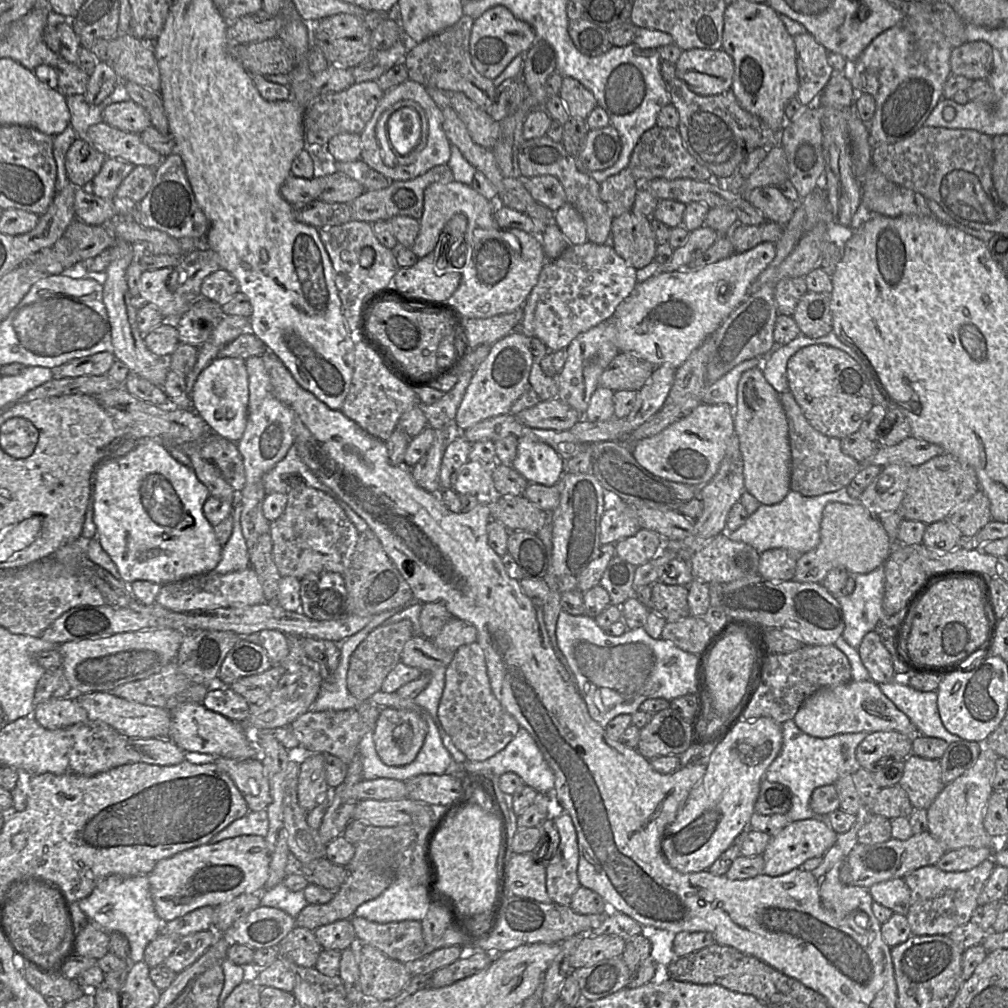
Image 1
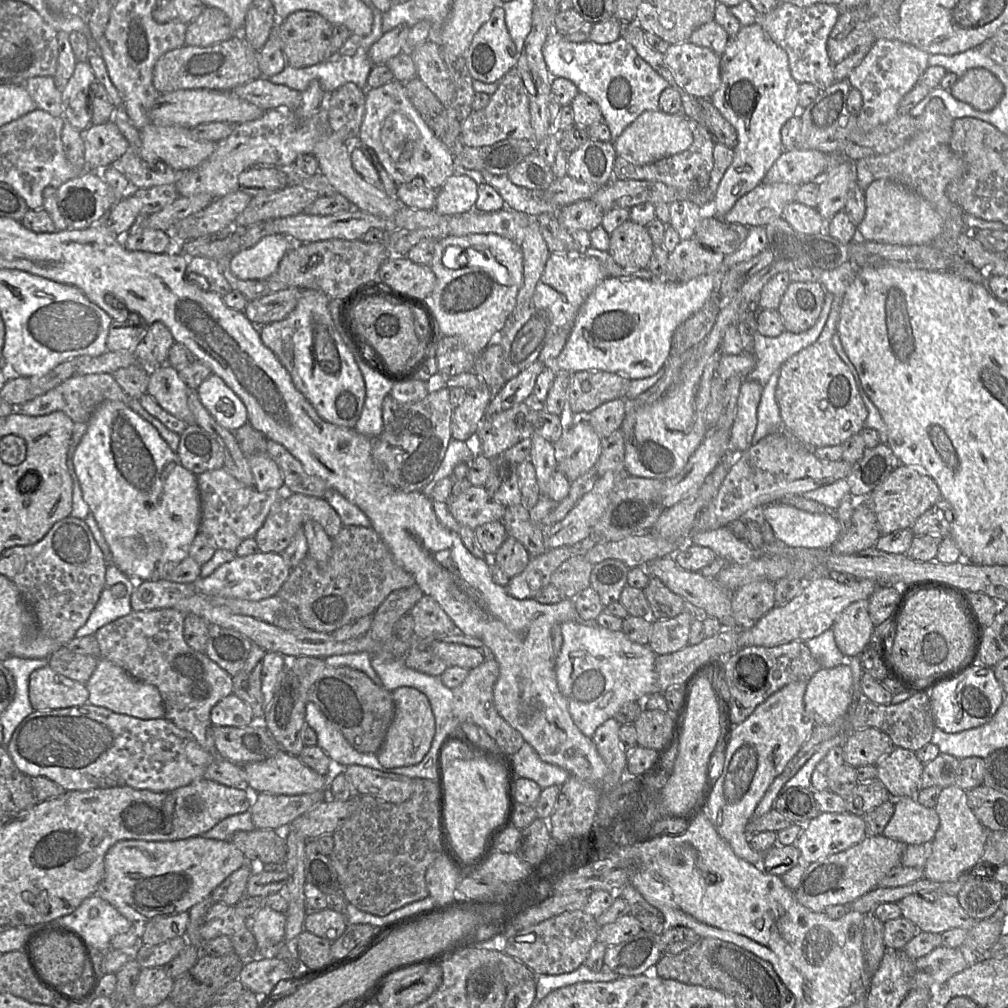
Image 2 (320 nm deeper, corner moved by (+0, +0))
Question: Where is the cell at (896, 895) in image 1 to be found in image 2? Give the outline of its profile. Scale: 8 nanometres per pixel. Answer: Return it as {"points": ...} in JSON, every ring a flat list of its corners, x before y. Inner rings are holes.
{"points":[[945,893,911,894,898,905,901,917,912,922,919,932,942,934,954,928,969,931,977,923,962,909,956,896]]}

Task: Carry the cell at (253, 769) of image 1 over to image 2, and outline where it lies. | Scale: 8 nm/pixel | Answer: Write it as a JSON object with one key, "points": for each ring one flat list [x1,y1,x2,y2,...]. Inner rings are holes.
{"points":[[173,608,132,611,102,626,94,634,100,647,99,658,106,659,123,668,132,677,155,686,163,700,164,718,192,734,200,746,211,753,215,759,223,759,215,747,210,713,220,700,233,693,232,676,204,652,195,651,187,645,183,636,184,620,185,614]]}

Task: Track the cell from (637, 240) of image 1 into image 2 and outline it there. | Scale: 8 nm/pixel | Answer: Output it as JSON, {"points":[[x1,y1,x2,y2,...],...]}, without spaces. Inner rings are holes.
{"points":[[627,220,610,234,608,252,623,268,647,268,654,244,647,227]]}

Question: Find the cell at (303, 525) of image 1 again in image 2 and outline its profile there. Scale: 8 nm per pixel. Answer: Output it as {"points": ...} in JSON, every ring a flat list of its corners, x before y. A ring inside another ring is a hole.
{"points":[[284,492,282,497,271,507,263,525,255,534,255,540,260,552,281,554,308,520,314,520,321,524,331,539,336,537,343,528,338,513,325,498]]}

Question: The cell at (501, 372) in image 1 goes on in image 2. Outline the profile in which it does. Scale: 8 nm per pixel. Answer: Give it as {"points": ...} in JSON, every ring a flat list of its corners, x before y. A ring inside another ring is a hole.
{"points":[[486,385,466,392,462,402,453,409,452,439,465,441,477,432,493,396]]}

